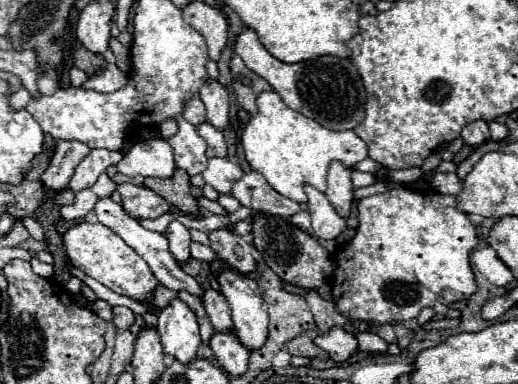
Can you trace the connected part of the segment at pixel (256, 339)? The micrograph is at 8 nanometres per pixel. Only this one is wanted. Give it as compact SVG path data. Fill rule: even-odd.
M226 269L218 277L220 293L226 297L238 341L248 349L260 349L268 337L268 313L258 283L238 271Z

